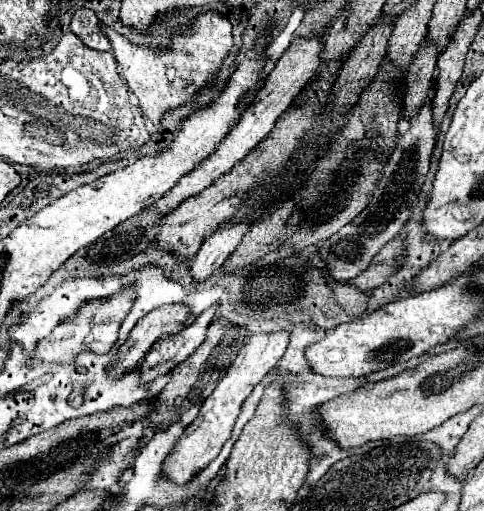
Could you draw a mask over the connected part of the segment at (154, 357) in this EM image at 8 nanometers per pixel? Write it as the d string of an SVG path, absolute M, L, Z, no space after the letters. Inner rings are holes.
M216 307L208 309L190 327L182 329L174 337L164 337L162 341L158 341L158 345L154 345L154 349L150 349L144 363L140 365L142 381L144 383L154 381L154 379L170 373L176 365L184 363L202 345L202 341L206 337L206 329L208 329L210 321L214 319L214 311L216 311Z

